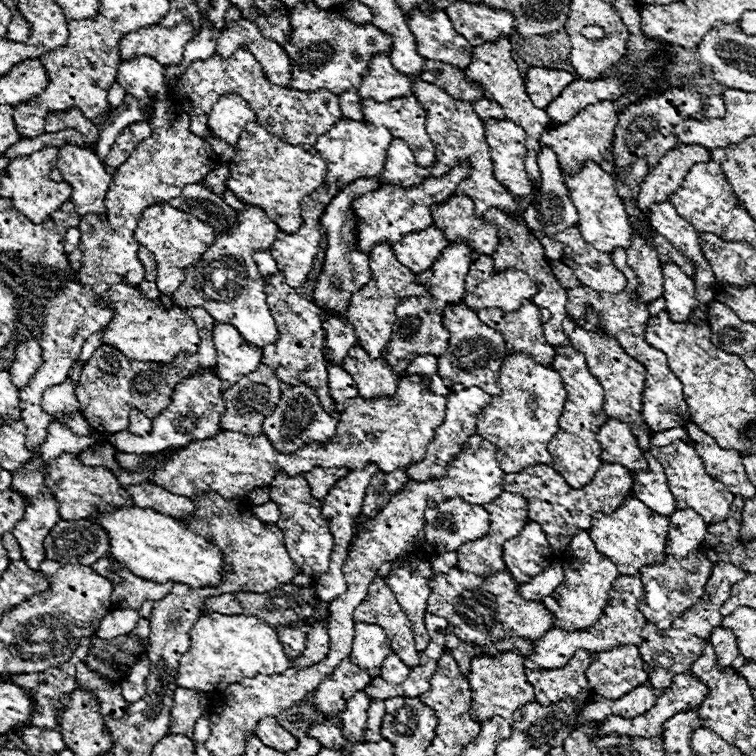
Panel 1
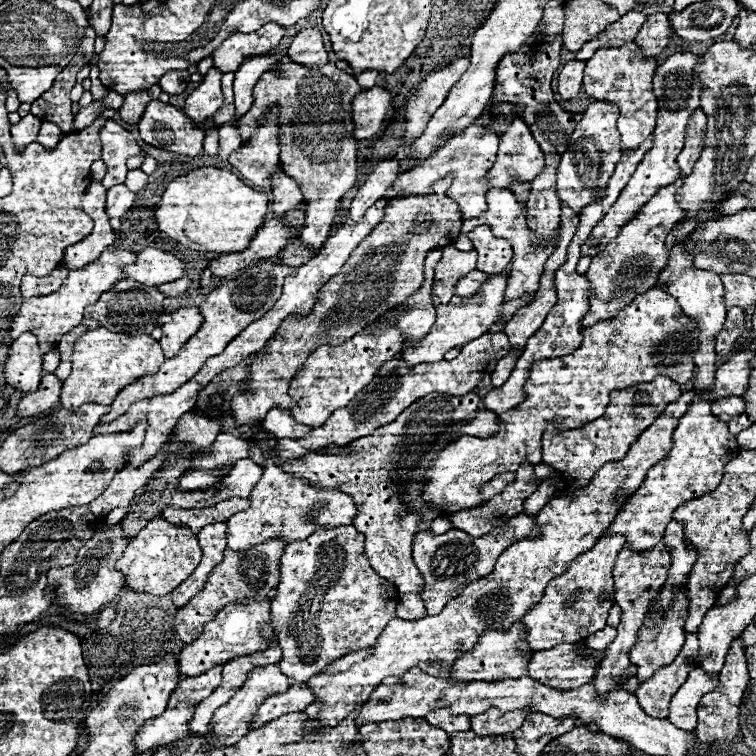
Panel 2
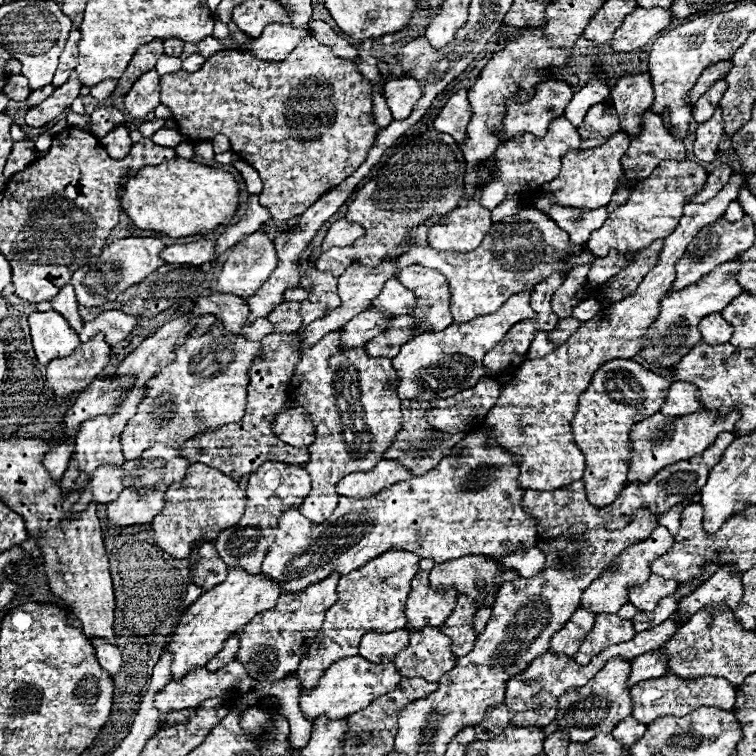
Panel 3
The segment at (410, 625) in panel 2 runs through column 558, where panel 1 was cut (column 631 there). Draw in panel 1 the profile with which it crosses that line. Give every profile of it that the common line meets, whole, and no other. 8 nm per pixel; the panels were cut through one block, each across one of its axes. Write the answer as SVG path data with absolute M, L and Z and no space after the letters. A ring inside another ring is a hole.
M630 494L622 506L618 506L612 514L592 514L592 526L588 530L596 550L608 556L620 574L636 576L642 566L654 566L664 562L666 558L666 540L668 540L670 516L656 514L644 502L640 502L634 494Z

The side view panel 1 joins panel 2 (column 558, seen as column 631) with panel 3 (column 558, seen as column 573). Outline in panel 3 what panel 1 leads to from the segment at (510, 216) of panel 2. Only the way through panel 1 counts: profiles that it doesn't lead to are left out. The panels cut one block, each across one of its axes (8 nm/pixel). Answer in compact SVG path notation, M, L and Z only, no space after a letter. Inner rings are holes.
M616 132L600 148L570 150L562 158L560 176L554 178L552 182L546 182L544 188L540 186L540 190L554 192L558 204L564 204L564 206L578 206L578 208L592 208L592 210L598 208L598 206L604 206L604 204L610 202L610 198L614 194L616 180L620 178L620 172L622 172L620 158L628 150L628 146L630 146L628 134L626 132Z

